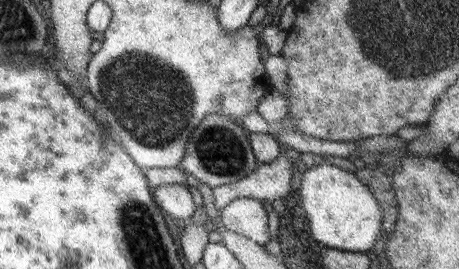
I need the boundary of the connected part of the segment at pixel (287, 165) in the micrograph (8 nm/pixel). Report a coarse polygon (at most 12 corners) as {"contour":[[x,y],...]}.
{"contour":[[284,151],[236,183],[213,187],[216,209],[229,201],[284,201],[292,161]]}

